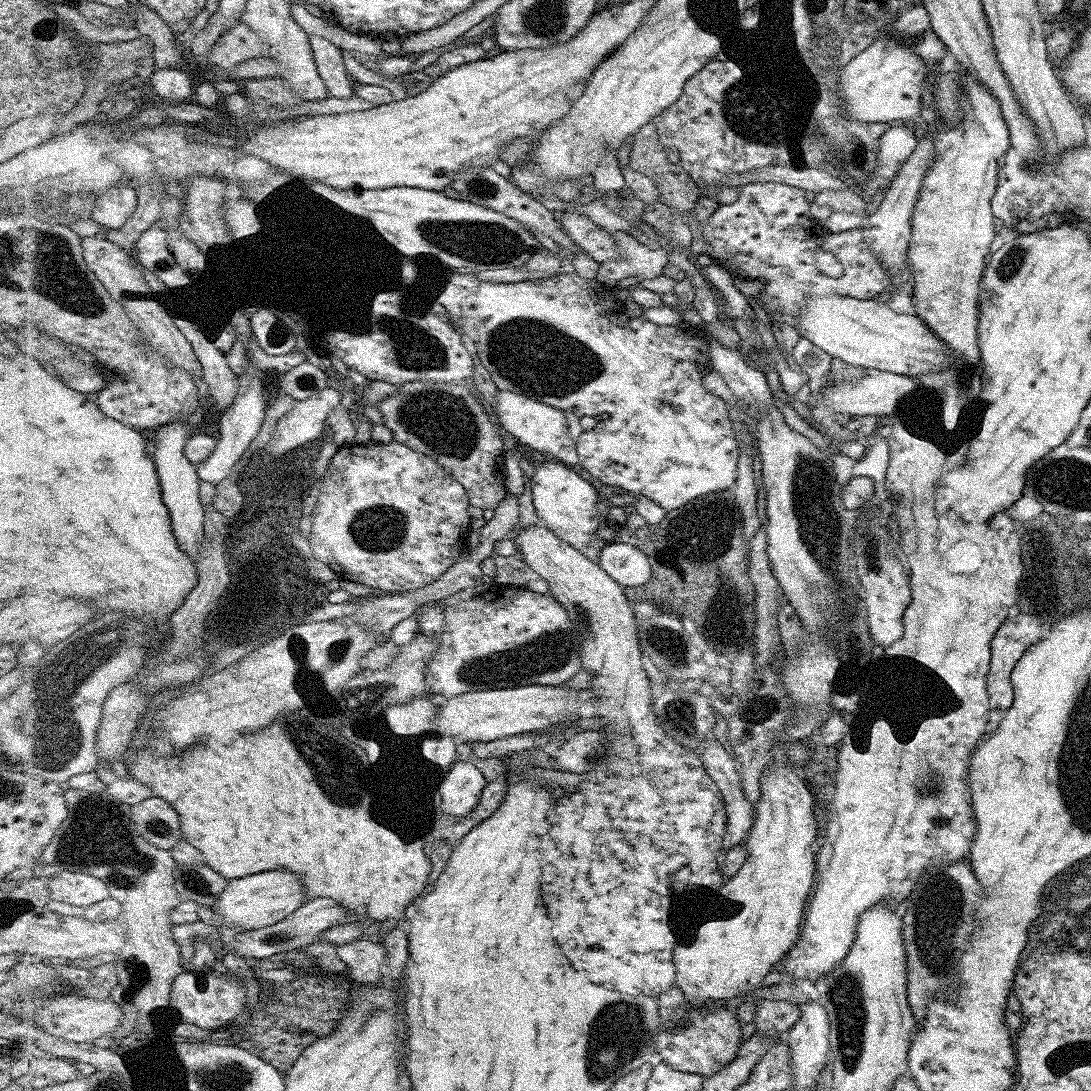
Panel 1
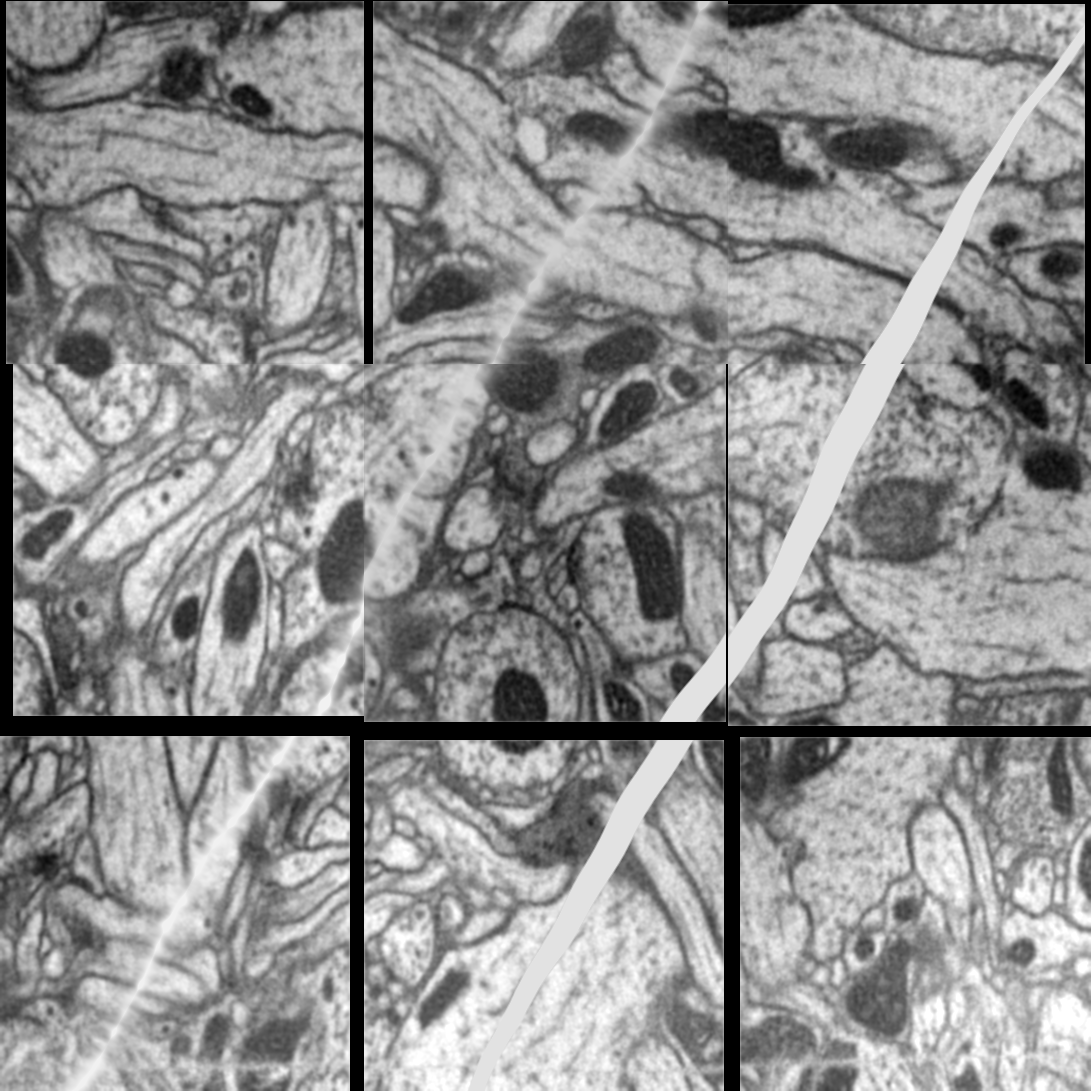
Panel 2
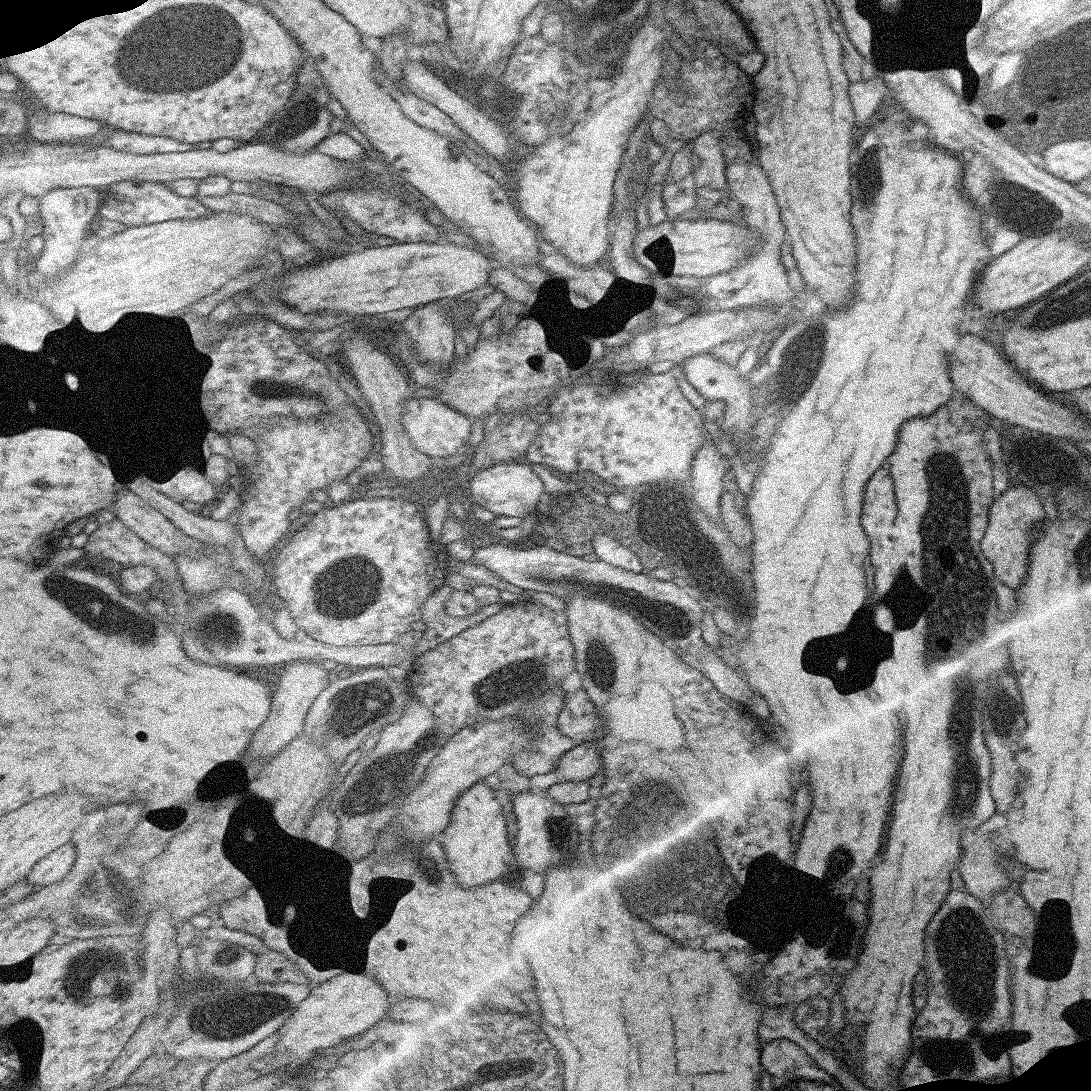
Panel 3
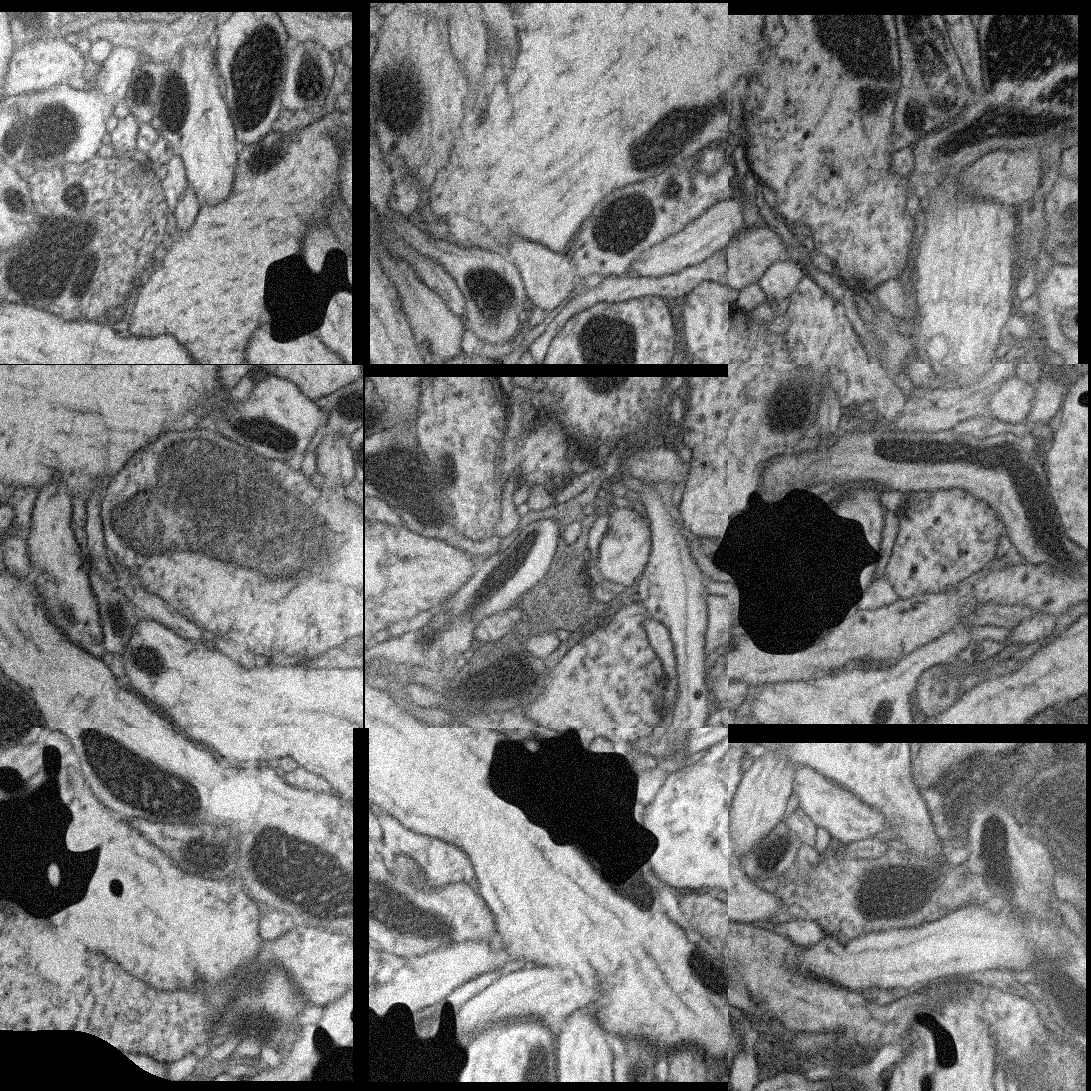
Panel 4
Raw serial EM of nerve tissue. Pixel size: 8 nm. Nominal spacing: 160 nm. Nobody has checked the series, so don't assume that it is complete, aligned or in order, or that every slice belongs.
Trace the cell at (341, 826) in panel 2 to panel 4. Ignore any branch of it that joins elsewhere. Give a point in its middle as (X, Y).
(780, 281)

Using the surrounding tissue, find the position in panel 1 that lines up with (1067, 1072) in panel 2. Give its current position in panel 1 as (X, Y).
(9, 1029)

